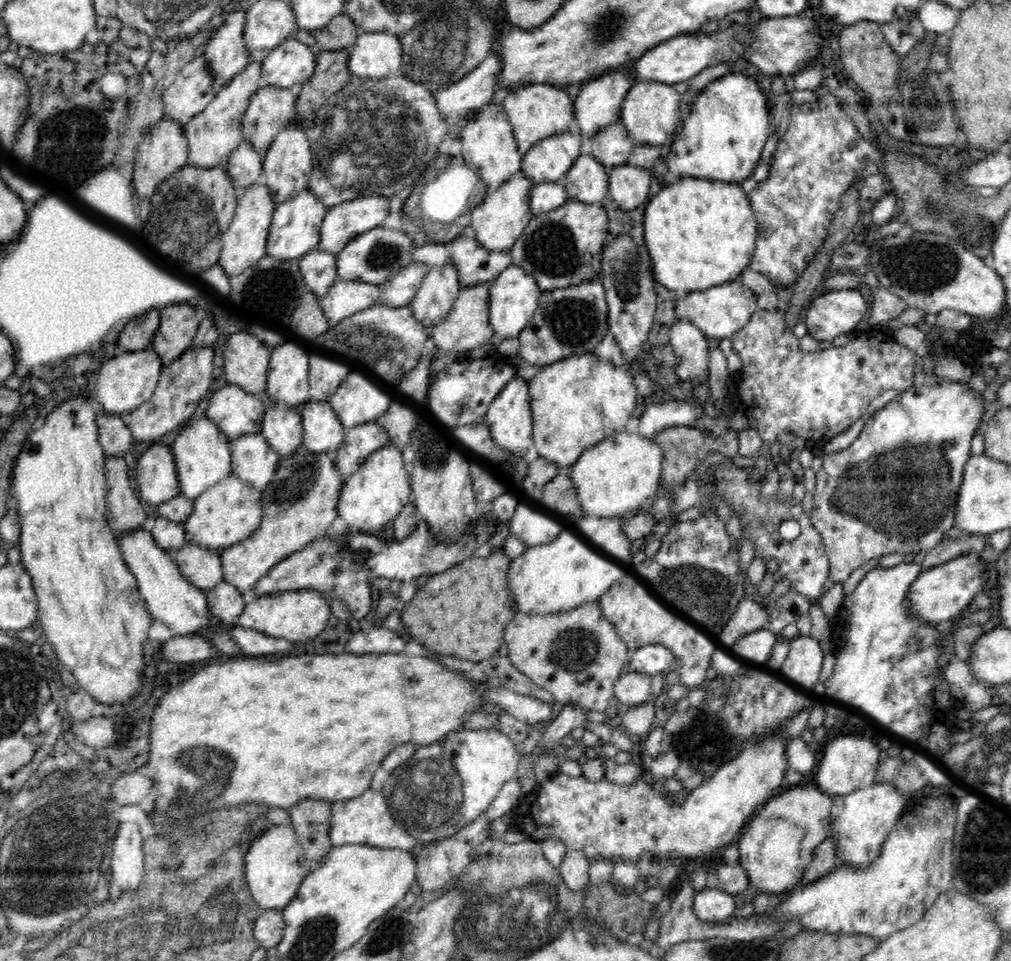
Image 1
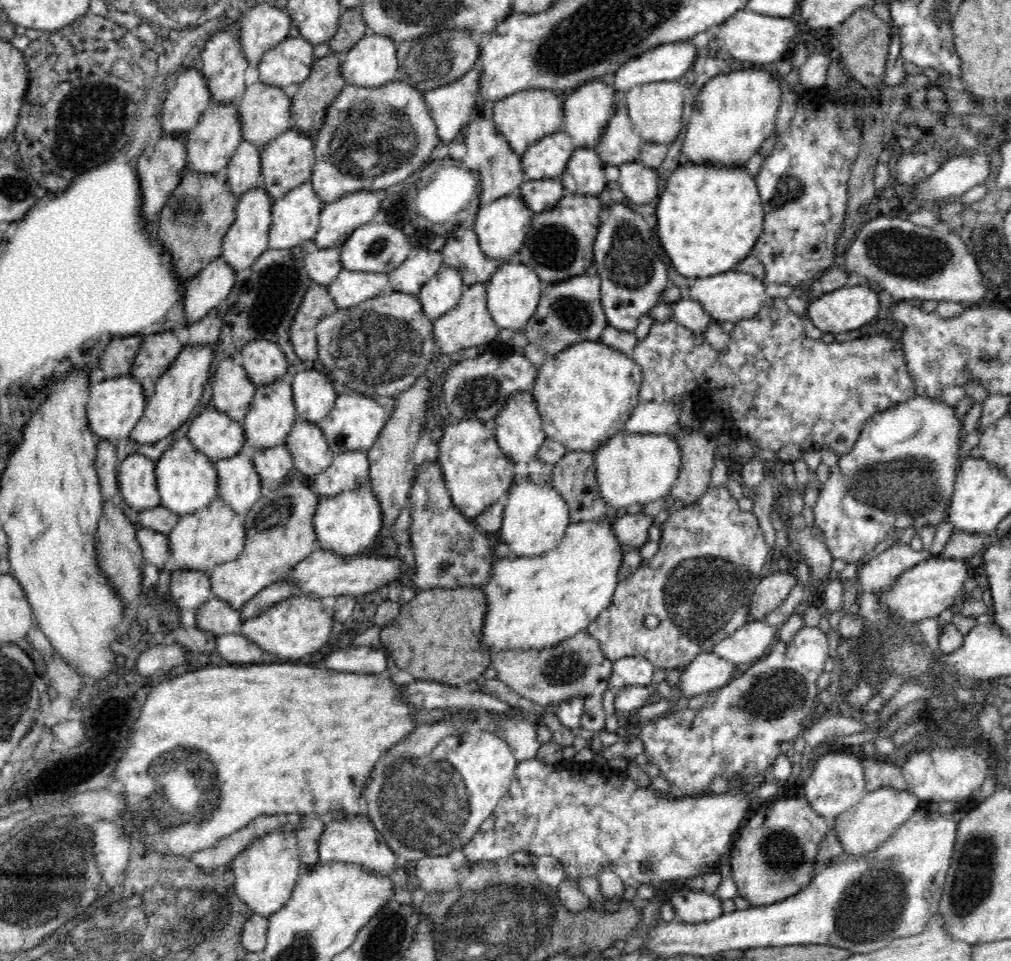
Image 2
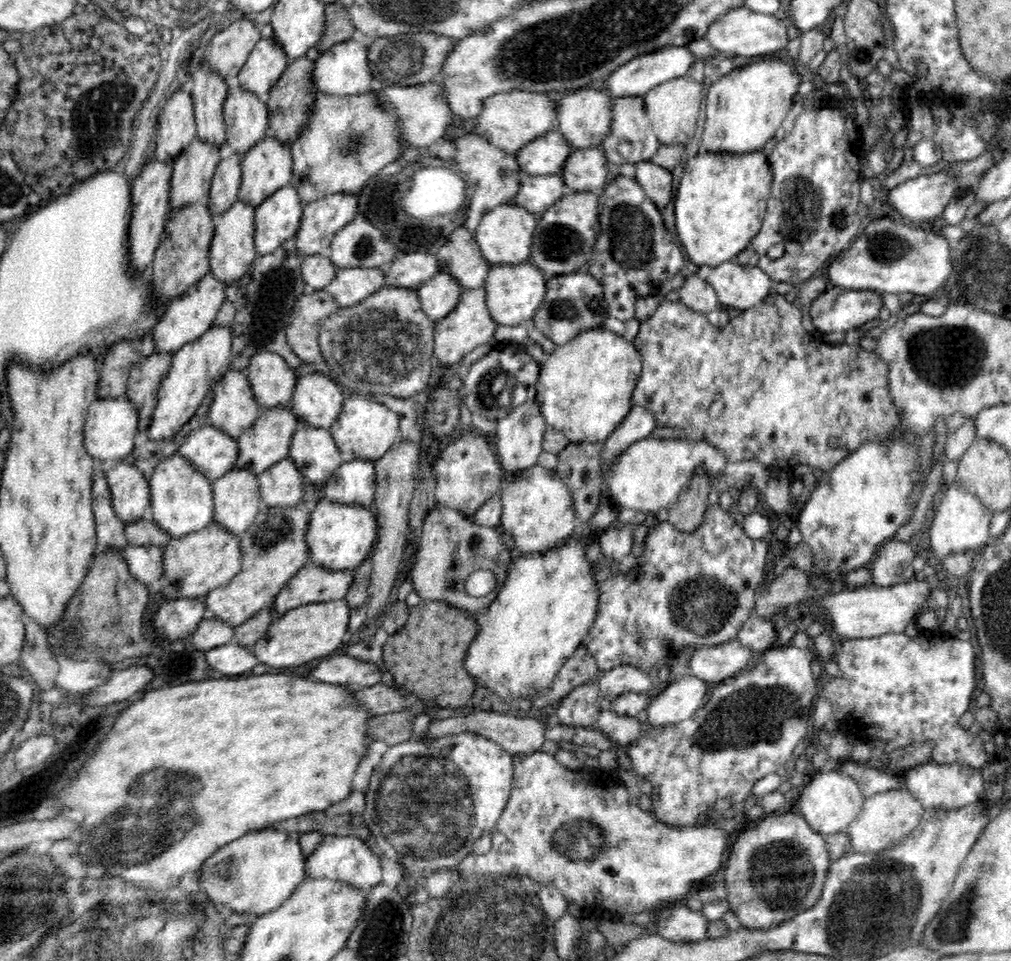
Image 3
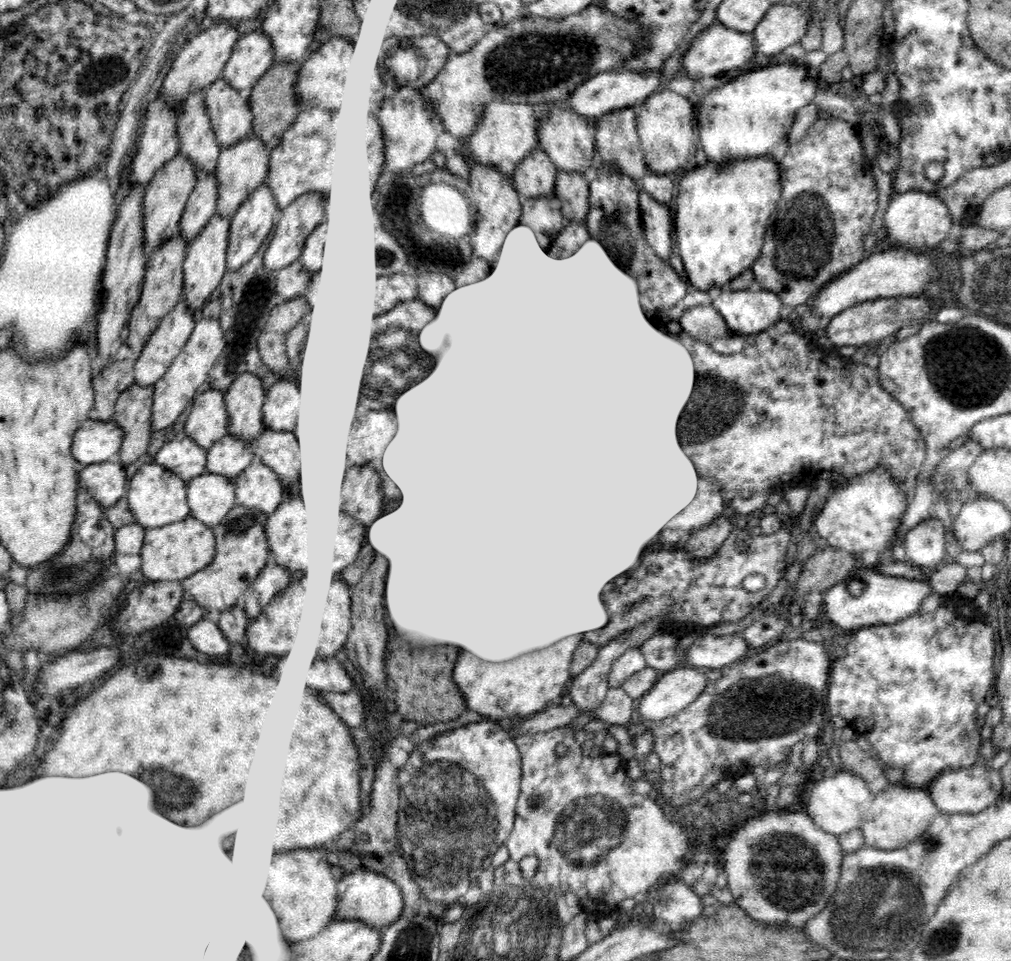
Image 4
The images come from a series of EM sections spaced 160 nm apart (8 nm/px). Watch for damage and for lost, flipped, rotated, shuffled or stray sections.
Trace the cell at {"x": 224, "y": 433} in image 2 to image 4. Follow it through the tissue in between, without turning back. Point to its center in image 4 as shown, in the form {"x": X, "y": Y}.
{"x": 181, "y": 456}

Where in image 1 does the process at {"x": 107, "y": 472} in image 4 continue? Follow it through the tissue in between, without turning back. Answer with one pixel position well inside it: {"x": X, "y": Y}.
{"x": 156, "y": 479}

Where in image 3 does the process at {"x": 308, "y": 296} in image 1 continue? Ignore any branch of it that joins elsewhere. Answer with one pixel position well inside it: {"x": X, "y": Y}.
{"x": 311, "y": 309}

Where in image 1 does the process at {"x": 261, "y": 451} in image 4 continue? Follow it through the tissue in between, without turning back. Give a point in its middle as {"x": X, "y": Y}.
{"x": 321, "y": 432}

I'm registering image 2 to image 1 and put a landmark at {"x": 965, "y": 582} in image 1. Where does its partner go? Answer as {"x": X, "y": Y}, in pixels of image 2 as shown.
{"x": 973, "y": 570}

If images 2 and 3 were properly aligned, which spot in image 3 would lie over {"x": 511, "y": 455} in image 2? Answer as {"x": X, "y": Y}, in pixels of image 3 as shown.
{"x": 518, "y": 449}

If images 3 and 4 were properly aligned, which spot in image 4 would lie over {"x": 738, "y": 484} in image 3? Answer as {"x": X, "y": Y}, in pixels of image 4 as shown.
{"x": 758, "y": 494}

